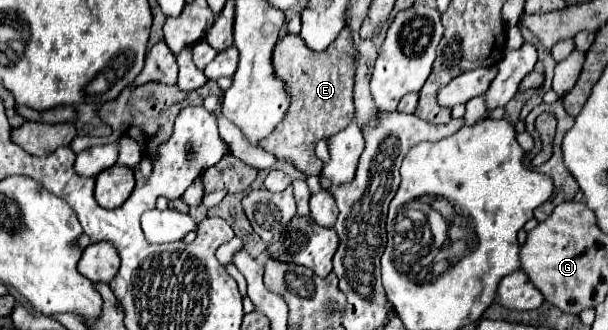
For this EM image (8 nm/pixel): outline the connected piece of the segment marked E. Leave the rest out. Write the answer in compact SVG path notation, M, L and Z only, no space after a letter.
M344 27L338 39L326 51L308 49L304 39L296 35L286 35L280 39L274 47L274 69L278 71L280 79L286 79L292 105L286 115L288 119L274 129L274 135L264 139L262 147L280 159L294 161L296 169L304 171L306 175L320 175L324 163L316 157L316 141L336 135L354 119L352 89L356 63L358 53L350 27Z

